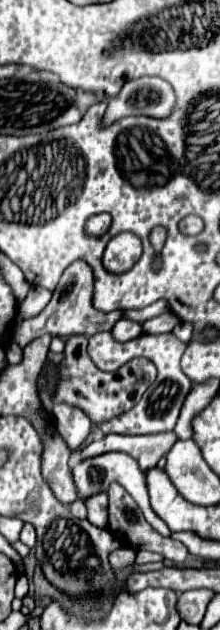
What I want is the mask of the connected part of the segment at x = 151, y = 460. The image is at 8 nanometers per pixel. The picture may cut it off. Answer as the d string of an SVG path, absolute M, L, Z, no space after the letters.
M173 432L139 436L108 434L101 440L93 440L89 446L85 446L81 452L81 460L95 458L97 454L117 450L117 452L127 452L129 456L133 456L137 460L139 468L143 468L143 472L147 472L157 466L159 458L167 454L167 450L175 444L175 440L177 440L177 436Z

